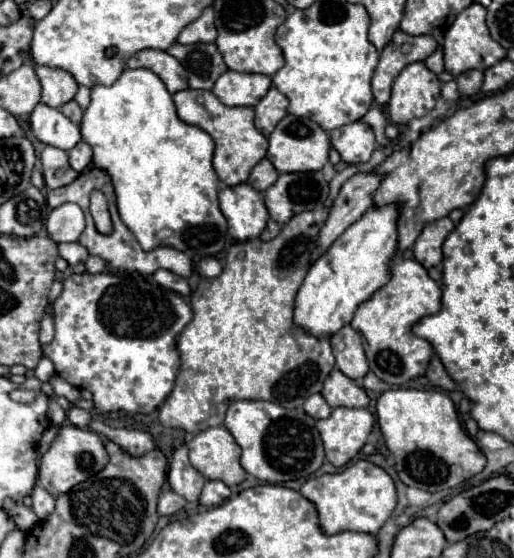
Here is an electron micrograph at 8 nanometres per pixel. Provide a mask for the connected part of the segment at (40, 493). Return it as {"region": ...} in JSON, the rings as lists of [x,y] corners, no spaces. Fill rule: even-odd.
{"region":[[[35,486],[31,498],[33,498],[33,512],[37,514],[37,518],[45,520],[55,510],[55,498],[43,486]]]}

